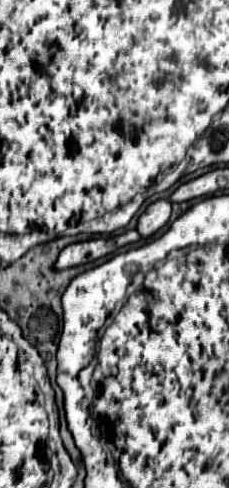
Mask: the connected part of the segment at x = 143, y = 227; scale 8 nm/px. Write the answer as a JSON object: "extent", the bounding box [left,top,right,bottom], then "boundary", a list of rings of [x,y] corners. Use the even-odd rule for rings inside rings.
{"extent":[137,200,171,238],"boundary":[[[155,200],[139,216],[139,220],[137,220],[137,232],[143,238],[149,238],[151,234],[155,234],[157,230],[161,230],[169,222],[169,216],[171,216],[171,202],[169,200]]]}

